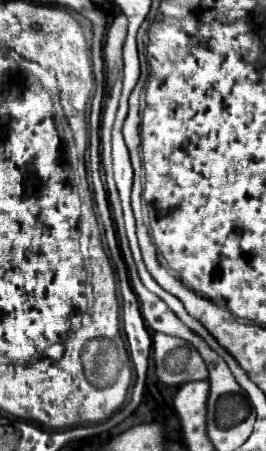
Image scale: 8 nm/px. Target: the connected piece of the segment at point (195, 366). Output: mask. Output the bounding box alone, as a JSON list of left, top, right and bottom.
[153,335,209,385]

